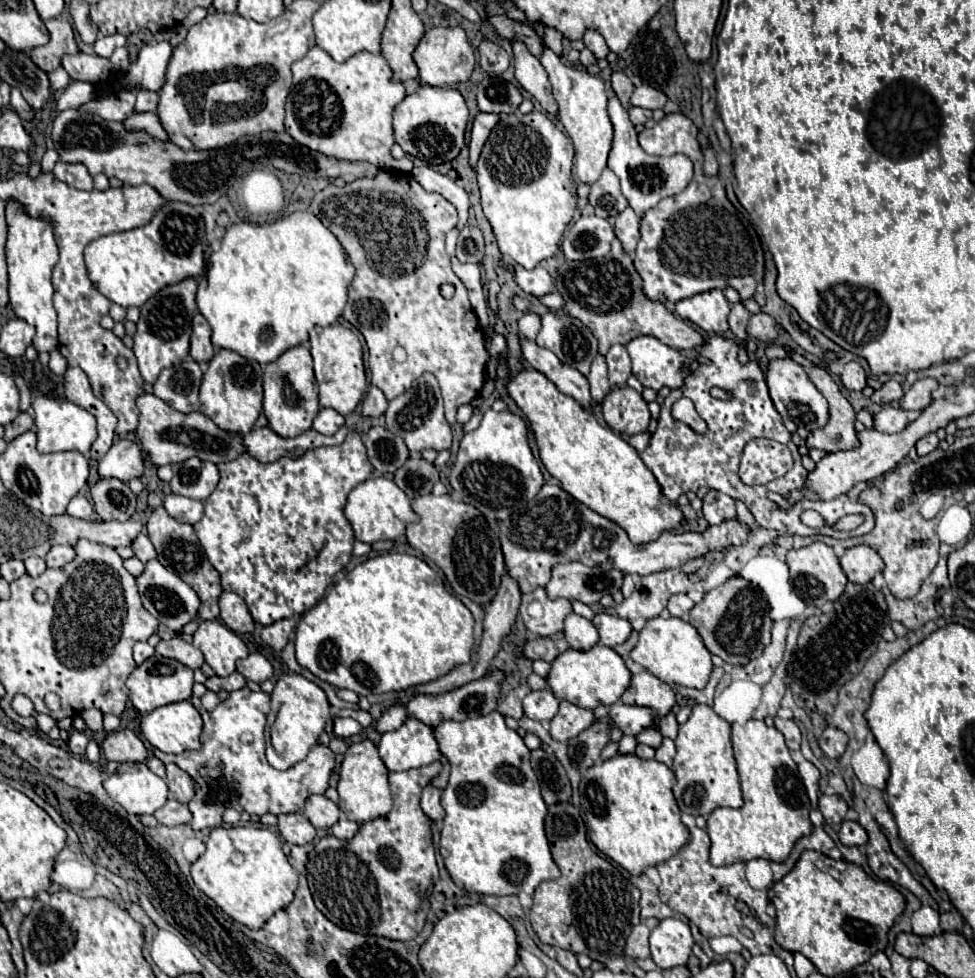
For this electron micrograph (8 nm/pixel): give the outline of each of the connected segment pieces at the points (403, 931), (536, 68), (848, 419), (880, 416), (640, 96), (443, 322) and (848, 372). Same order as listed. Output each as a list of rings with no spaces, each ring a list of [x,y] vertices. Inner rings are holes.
[[[435,761],[427,767],[409,769],[401,773],[389,773],[389,787],[393,795],[393,811],[385,817],[373,819],[363,823],[353,839],[341,841],[335,835],[325,835],[319,843],[315,843],[313,851],[309,853],[307,863],[307,881],[313,895],[317,909],[337,927],[363,933],[363,935],[377,935],[395,941],[409,941],[417,937],[423,917],[429,911],[427,891],[437,869],[435,863],[435,847],[431,841],[431,821],[419,807],[419,797],[423,787],[431,783],[431,779],[441,771],[441,763]]]
[[[517,39],[511,41],[511,47],[513,47],[513,65],[515,65],[515,79],[519,81],[519,85],[531,93],[539,103],[541,107],[551,113],[551,115],[557,115],[557,103],[553,99],[553,93],[551,93],[551,83],[549,83],[549,77],[547,77],[547,71],[543,69],[543,65],[539,63],[537,57],[533,57],[525,43],[519,43]]]
[[[813,367],[809,371],[809,379],[813,385],[821,391],[821,395],[829,403],[831,419],[825,427],[811,431],[806,438],[806,446],[809,449],[825,449],[825,451],[849,451],[859,447],[857,431],[855,431],[855,411],[851,403],[841,393],[839,385],[833,381],[833,377],[821,369]]]
[[[885,405],[879,413],[873,415],[873,423],[875,423],[875,429],[881,433],[899,433],[917,417],[919,417],[919,411],[905,411],[901,407]]]
[[[639,85],[635,87],[633,91],[633,97],[631,97],[631,105],[635,107],[645,107],[645,109],[659,109],[667,103],[667,97],[663,95],[663,91],[659,89],[653,89],[651,85]]]
[[[381,171],[375,179],[357,179],[345,187],[327,185],[315,195],[309,209],[327,229],[333,231],[357,269],[357,275],[349,287],[349,301],[345,305],[343,317],[353,327],[357,327],[367,341],[371,385],[379,387],[391,401],[397,395],[409,391],[411,383],[425,371],[431,371],[437,375],[445,401],[445,419],[453,425],[457,407],[471,403],[479,395],[487,379],[485,363],[489,359],[485,335],[477,315],[471,309],[467,287],[453,273],[451,257],[445,251],[445,235],[457,225],[457,209],[447,199],[443,199],[443,195],[427,193],[409,173],[393,175],[391,171]],[[445,281],[457,287],[457,295],[453,299],[443,299],[439,293],[439,287]],[[397,345],[407,351],[407,361],[393,359],[393,349]]]
[[[849,361],[845,367],[843,367],[843,373],[841,373],[841,383],[847,391],[863,391],[865,385],[867,385],[867,375],[863,371],[863,367],[855,361]]]

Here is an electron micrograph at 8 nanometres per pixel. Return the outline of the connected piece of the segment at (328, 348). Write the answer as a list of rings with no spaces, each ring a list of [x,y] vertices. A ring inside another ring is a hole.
[[[333,323],[329,327],[315,327],[311,331],[311,355],[315,361],[315,379],[319,385],[319,403],[321,407],[333,407],[341,415],[349,415],[361,403],[367,381],[365,381],[365,367],[363,367],[363,347],[357,335]]]

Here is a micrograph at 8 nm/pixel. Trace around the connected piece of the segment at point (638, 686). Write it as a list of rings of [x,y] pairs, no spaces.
[[[641,671],[641,673],[633,675],[631,685],[627,687],[627,691],[623,693],[621,699],[625,705],[651,707],[655,711],[657,719],[665,717],[677,701],[673,687],[663,683],[649,671]]]

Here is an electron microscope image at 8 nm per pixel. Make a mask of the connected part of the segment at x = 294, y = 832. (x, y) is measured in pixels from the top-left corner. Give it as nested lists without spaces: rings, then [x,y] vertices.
[[[291,813],[291,815],[279,815],[279,833],[287,843],[293,845],[307,845],[315,839],[317,831],[309,823],[309,819],[301,813]]]

